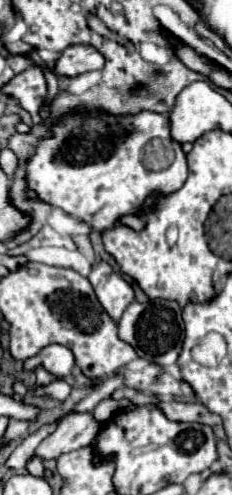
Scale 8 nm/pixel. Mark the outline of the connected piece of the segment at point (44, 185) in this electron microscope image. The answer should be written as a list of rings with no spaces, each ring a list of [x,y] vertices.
[[[141,111],[139,115],[133,115],[133,117],[115,117],[115,115],[107,115],[107,113],[81,113],[81,115],[65,117],[51,129],[49,137],[39,143],[35,155],[27,161],[29,189],[33,189],[39,195],[39,199],[47,201],[53,207],[61,207],[63,211],[67,211],[73,217],[83,219],[95,231],[101,233],[101,231],[113,227],[121,215],[137,213],[137,209],[143,207],[143,201],[147,195],[151,195],[151,193],[167,195],[167,193],[177,191],[185,183],[187,161],[185,161],[181,143],[177,143],[177,141],[173,141],[175,161],[169,169],[149,171],[143,167],[143,163],[141,163],[143,147],[153,137],[171,139],[167,115]]]

